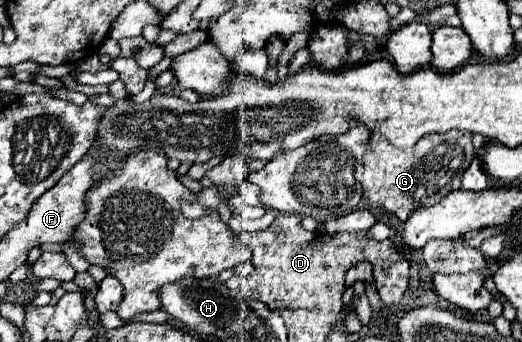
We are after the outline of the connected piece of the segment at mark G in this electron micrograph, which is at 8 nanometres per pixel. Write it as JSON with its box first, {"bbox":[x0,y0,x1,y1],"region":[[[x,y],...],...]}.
{"bbox":[363,130,475,222],"region":[[[449,130],[445,134],[427,134],[415,146],[399,150],[379,132],[373,132],[371,144],[379,144],[379,152],[365,154],[363,200],[385,208],[403,222],[413,210],[433,206],[449,192],[461,188],[461,176],[475,156],[471,138],[471,132]]]}

